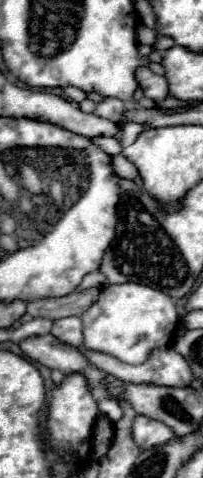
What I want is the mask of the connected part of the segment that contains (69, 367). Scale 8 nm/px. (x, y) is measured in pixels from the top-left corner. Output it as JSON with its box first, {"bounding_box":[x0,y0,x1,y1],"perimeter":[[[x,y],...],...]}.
{"bounding_box":[19,334,105,392],"perimeter":[[[45,334],[45,336],[25,338],[19,342],[19,348],[23,350],[25,356],[41,362],[47,368],[57,368],[65,374],[81,372],[87,378],[93,392],[105,392],[103,372],[93,368],[77,348],[71,348],[71,346],[55,340],[55,336]]]}

